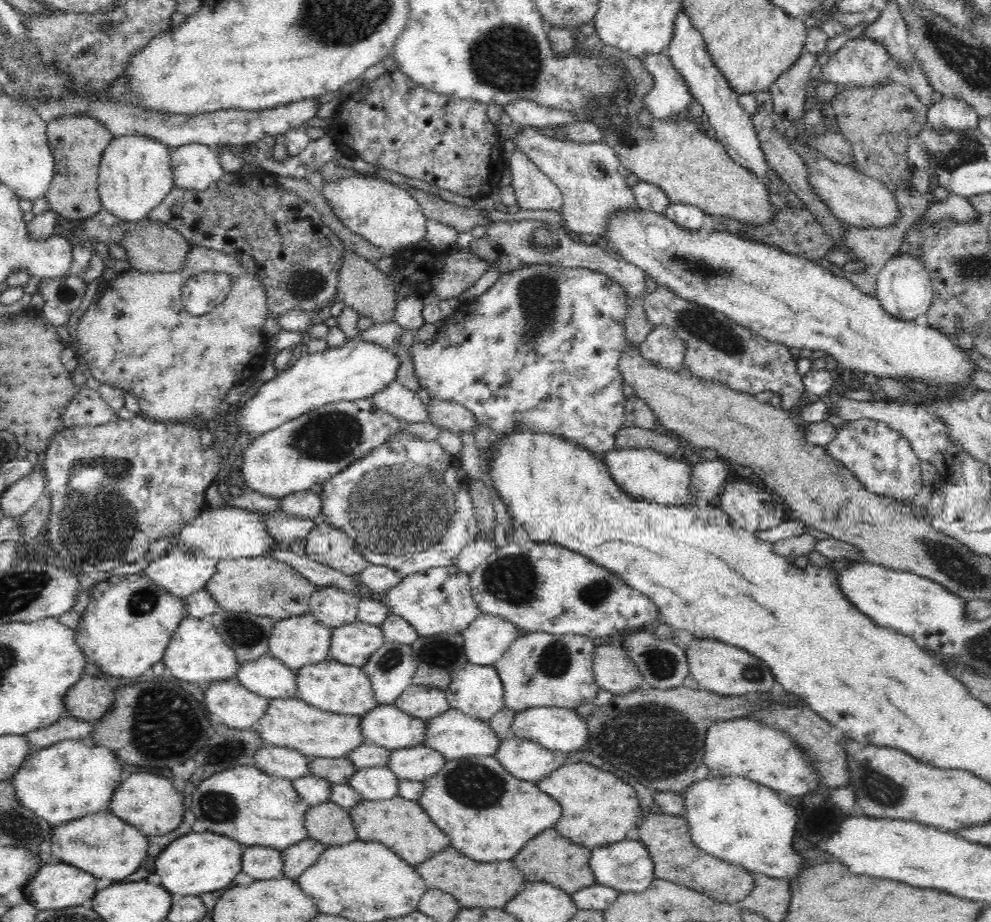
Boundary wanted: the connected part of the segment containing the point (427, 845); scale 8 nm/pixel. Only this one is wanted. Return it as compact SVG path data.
M400 795L390 800L366 800L348 810L352 815L359 838L364 842L378 841L394 850L410 864L422 864L442 848L450 846L450 838L436 828L419 801L408 800Z

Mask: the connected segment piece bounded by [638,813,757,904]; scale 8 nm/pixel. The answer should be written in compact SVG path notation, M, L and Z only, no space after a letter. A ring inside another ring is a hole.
M652 813L639 822L638 834L639 840L648 847L652 855L657 878L680 882L690 888L702 891L704 894L709 895L710 898L730 904L740 904L749 894L752 894L757 885L757 880L750 871L727 863L700 848L692 838L690 825L686 817Z

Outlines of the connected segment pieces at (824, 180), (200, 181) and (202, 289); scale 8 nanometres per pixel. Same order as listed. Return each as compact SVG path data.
M804 143L804 152L800 152L802 165L806 169L806 181L812 187L826 210L839 222L853 224L862 228L884 228L896 222L901 215L897 202L889 188L882 182L854 168L852 164L842 164L821 154L815 148Z
M198 143L170 149L174 188L205 191L223 175L221 160L212 147Z
M217 272L198 273L185 282L181 294L183 308L192 317L201 317L222 304L228 290L228 275Z

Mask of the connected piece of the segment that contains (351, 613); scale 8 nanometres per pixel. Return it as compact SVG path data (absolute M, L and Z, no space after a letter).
M319 588L310 601L309 612L322 624L339 627L357 620L360 599L338 588Z

